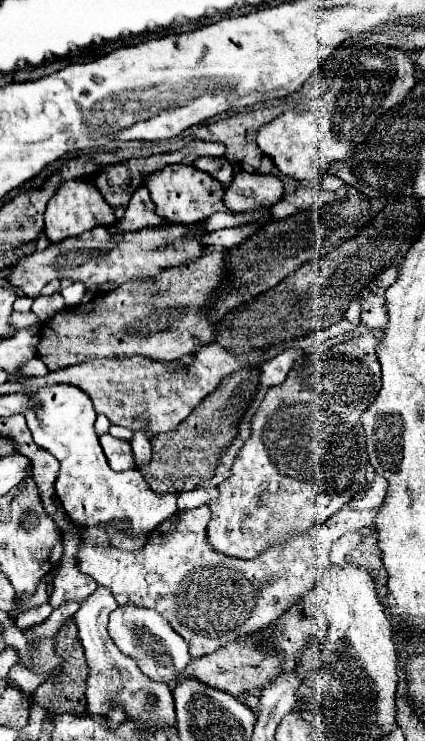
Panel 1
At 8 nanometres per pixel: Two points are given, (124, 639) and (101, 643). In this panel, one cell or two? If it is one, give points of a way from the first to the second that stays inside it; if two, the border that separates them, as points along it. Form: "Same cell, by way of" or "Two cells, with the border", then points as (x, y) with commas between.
Two cells, with the border (118, 607), (109, 617), (108, 632), (111, 639), (119, 648), (119, 651), (123, 652), (123, 655), (136, 661), (139, 669), (151, 681), (167, 683)

